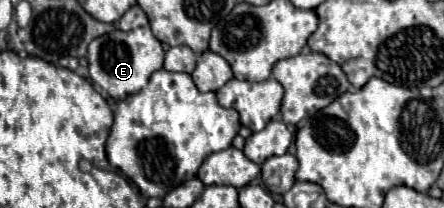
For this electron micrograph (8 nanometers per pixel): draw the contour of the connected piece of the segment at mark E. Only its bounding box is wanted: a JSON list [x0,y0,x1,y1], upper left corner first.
[87,27,165,101]

